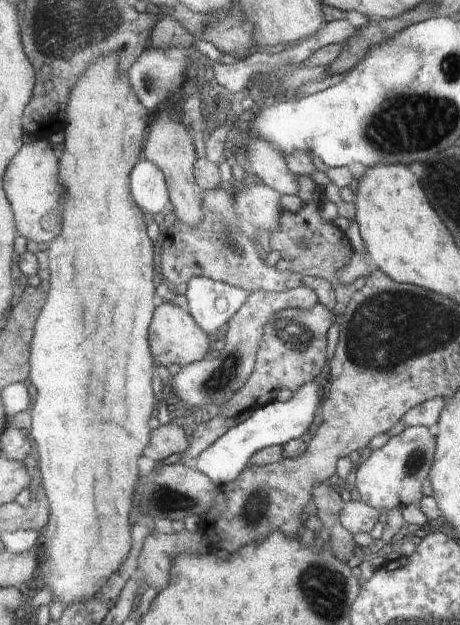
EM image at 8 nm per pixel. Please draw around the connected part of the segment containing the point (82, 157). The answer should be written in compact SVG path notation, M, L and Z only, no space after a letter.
M111 54L109 58L99 58L93 62L93 70L85 74L85 82L77 86L77 94L73 94L73 110L69 110L69 130L65 130L65 142L63 142L63 154L61 156L61 188L65 190L62 200L65 206L65 230L61 230L61 238L53 238L49 243L49 250L46 251L49 260L49 272L51 272L51 288L49 288L49 306L41 310L41 318L37 318L37 338L33 338L33 386L37 388L35 404L31 410L30 439L35 447L35 456L38 461L37 483L43 488L45 496L49 498L49 524L44 528L45 538L43 548L47 560L40 561L40 569L34 586L48 588L51 599L49 602L60 602L63 605L80 600L93 598L103 584L119 571L121 564L129 556L133 546L133 536L131 536L131 524L129 524L129 510L133 502L133 492L135 484L139 480L139 470L137 470L137 458L147 450L149 446L149 416L155 408L155 398L151 390L151 378L153 378L153 362L149 354L149 344L147 344L147 328L153 318L153 266L155 265L156 253L153 251L153 244L147 236L147 226L143 220L143 214L139 206L133 202L133 196L129 192L129 172L139 160L139 152L143 146L143 134L147 130L147 110L141 106L139 98L135 96L126 74L119 72L117 54Z

